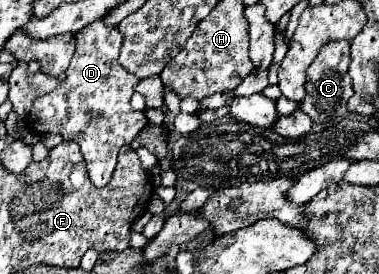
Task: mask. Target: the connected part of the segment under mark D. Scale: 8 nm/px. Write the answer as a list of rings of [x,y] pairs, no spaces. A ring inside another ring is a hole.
[[[95,20],[77,32],[75,38],[77,48],[65,72],[67,78],[59,82],[53,92],[39,96],[33,102],[27,126],[37,134],[59,134],[63,140],[77,142],[85,156],[89,178],[97,188],[101,188],[111,180],[119,150],[131,144],[149,120],[145,112],[137,112],[129,104],[139,78],[125,72],[117,62],[121,32],[105,26],[103,20]]]

